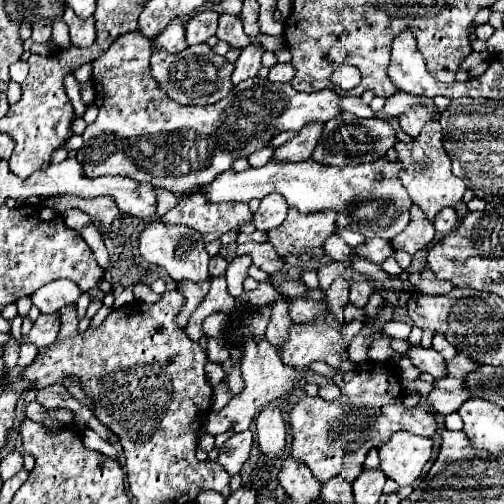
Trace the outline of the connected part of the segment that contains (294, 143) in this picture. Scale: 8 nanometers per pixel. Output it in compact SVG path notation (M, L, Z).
M307 122L291 142L287 142L281 148L275 150L273 158L291 160L291 162L307 160L313 154L315 146L317 146L317 142L321 138L323 126L325 126L323 122Z

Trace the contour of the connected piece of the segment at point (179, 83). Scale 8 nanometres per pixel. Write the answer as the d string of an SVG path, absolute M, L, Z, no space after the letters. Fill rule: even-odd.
M189 46L181 54L167 54L163 50L151 54L151 74L155 82L171 100L183 106L207 106L225 98L225 94L233 88L233 68L233 62L215 54L209 46Z

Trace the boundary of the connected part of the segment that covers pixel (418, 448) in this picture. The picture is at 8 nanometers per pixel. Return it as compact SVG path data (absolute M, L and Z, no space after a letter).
M399 430L379 448L381 468L387 478L393 478L399 486L411 486L421 476L421 470L431 456L431 446L431 438Z

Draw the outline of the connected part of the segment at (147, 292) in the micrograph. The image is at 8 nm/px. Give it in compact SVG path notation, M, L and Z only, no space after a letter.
M137 284L137 286L133 288L133 296L135 296L137 300L143 300L143 302L157 302L157 300L159 300L159 296L153 294L151 288L145 286L145 284Z

